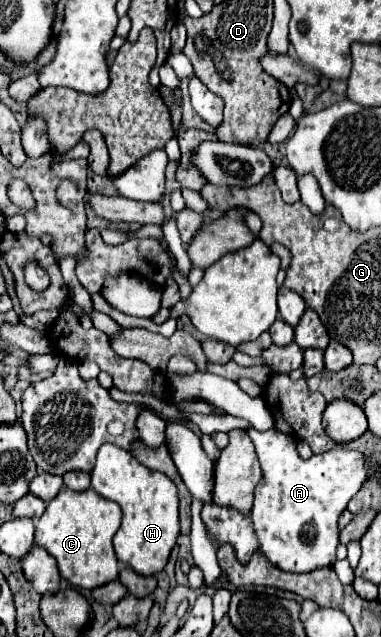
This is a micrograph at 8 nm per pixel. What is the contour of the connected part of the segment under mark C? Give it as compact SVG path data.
M62 489L46 507L46 511L42 513L42 517L38 519L36 525L36 545L44 547L56 561L58 561L58 569L60 575L70 581L74 587L80 589L96 589L100 585L106 585L110 581L114 581L118 577L118 567L116 567L116 555L114 555L114 547L112 547L112 537L120 527L120 519L122 519L122 509L118 507L118 503L104 499L102 495L98 495L94 489L86 489L86 491L70 491L70 489Z

